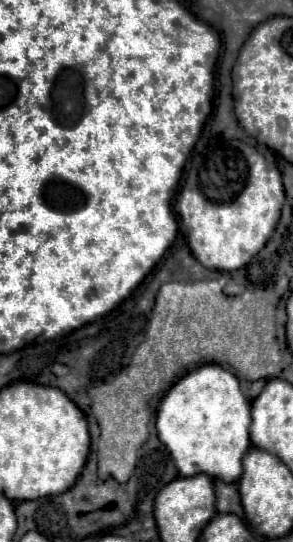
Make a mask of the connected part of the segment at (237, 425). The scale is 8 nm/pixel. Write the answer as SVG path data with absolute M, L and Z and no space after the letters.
M207 364L201 366L187 376L183 376L161 400L157 410L157 434L159 440L169 448L175 466L181 476L207 474L211 478L223 482L237 482L239 474L243 474L243 454L251 448L249 442L249 424L251 424L251 402L243 396L239 380L225 368Z

